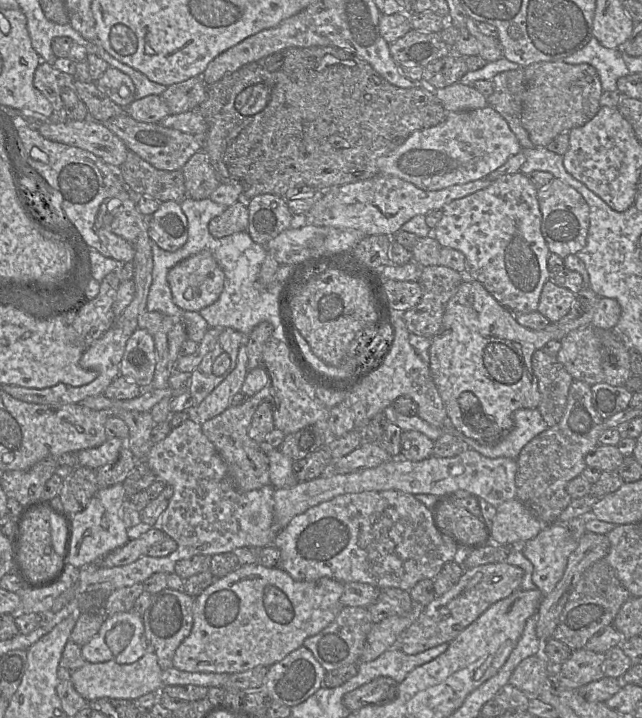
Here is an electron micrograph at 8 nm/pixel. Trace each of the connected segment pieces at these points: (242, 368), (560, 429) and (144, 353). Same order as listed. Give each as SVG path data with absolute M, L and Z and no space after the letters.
M246 345L239 348L236 367L231 373L198 405L187 411L189 418L200 424L224 412L230 399L241 391L247 375L248 355Z
M573 380L560 421L521 449L516 459L516 499L528 507L544 526L558 523L559 516L569 506L572 499L567 484L585 469L585 457L600 445L599 437L603 431L603 419L592 404L591 386Z
M136 329L125 346L120 375L142 389L149 389L154 377L156 351L153 337L147 330Z

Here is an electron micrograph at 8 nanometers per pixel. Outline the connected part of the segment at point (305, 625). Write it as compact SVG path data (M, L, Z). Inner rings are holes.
M258 563L239 565L234 571L227 575L215 579L212 584L205 588L194 598L193 606L193 626L190 634L181 642L173 656L173 667L186 672L209 672L234 674L247 671L257 666L269 668L274 663L282 660L290 652L303 646L306 638L314 636L326 628L336 618L342 604L340 602L344 586L341 582L332 578L322 577L314 581L296 581L289 573L282 568L268 568Z

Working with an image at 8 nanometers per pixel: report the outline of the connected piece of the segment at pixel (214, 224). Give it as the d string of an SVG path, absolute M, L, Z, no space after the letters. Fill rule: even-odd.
M239 200L228 206L219 216L214 217L208 225L209 232L216 238L247 231L248 209L245 200Z

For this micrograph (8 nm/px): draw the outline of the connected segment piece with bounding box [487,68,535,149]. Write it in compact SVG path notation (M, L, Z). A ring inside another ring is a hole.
M519 68L501 72L495 75L491 81L494 91L487 98L488 105L507 121L522 149L534 148L535 145L521 122L524 93L526 90L524 69Z

